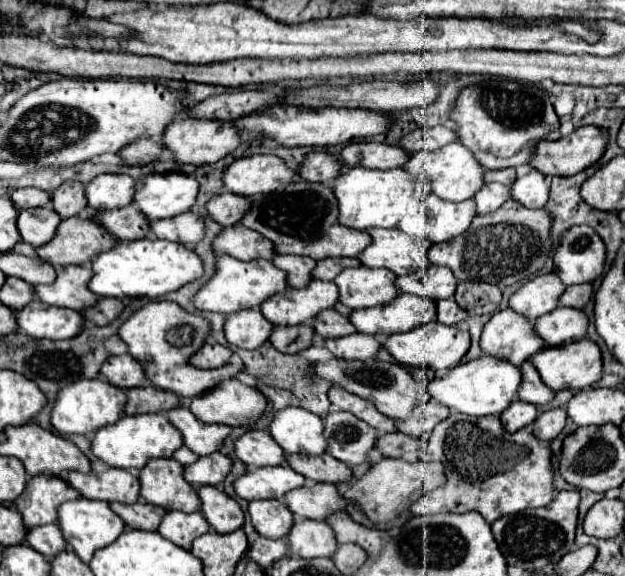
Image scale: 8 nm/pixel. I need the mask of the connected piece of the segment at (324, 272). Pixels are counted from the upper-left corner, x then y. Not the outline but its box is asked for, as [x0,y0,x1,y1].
[312,258,362,280]

